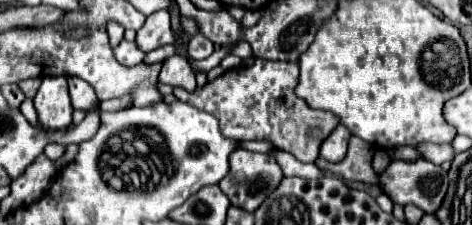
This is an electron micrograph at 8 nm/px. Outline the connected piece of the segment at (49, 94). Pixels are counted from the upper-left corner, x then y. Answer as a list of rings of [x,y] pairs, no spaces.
[[[44,77],[34,97],[38,123],[46,131],[64,129],[72,123],[72,103],[68,95],[66,77]]]

